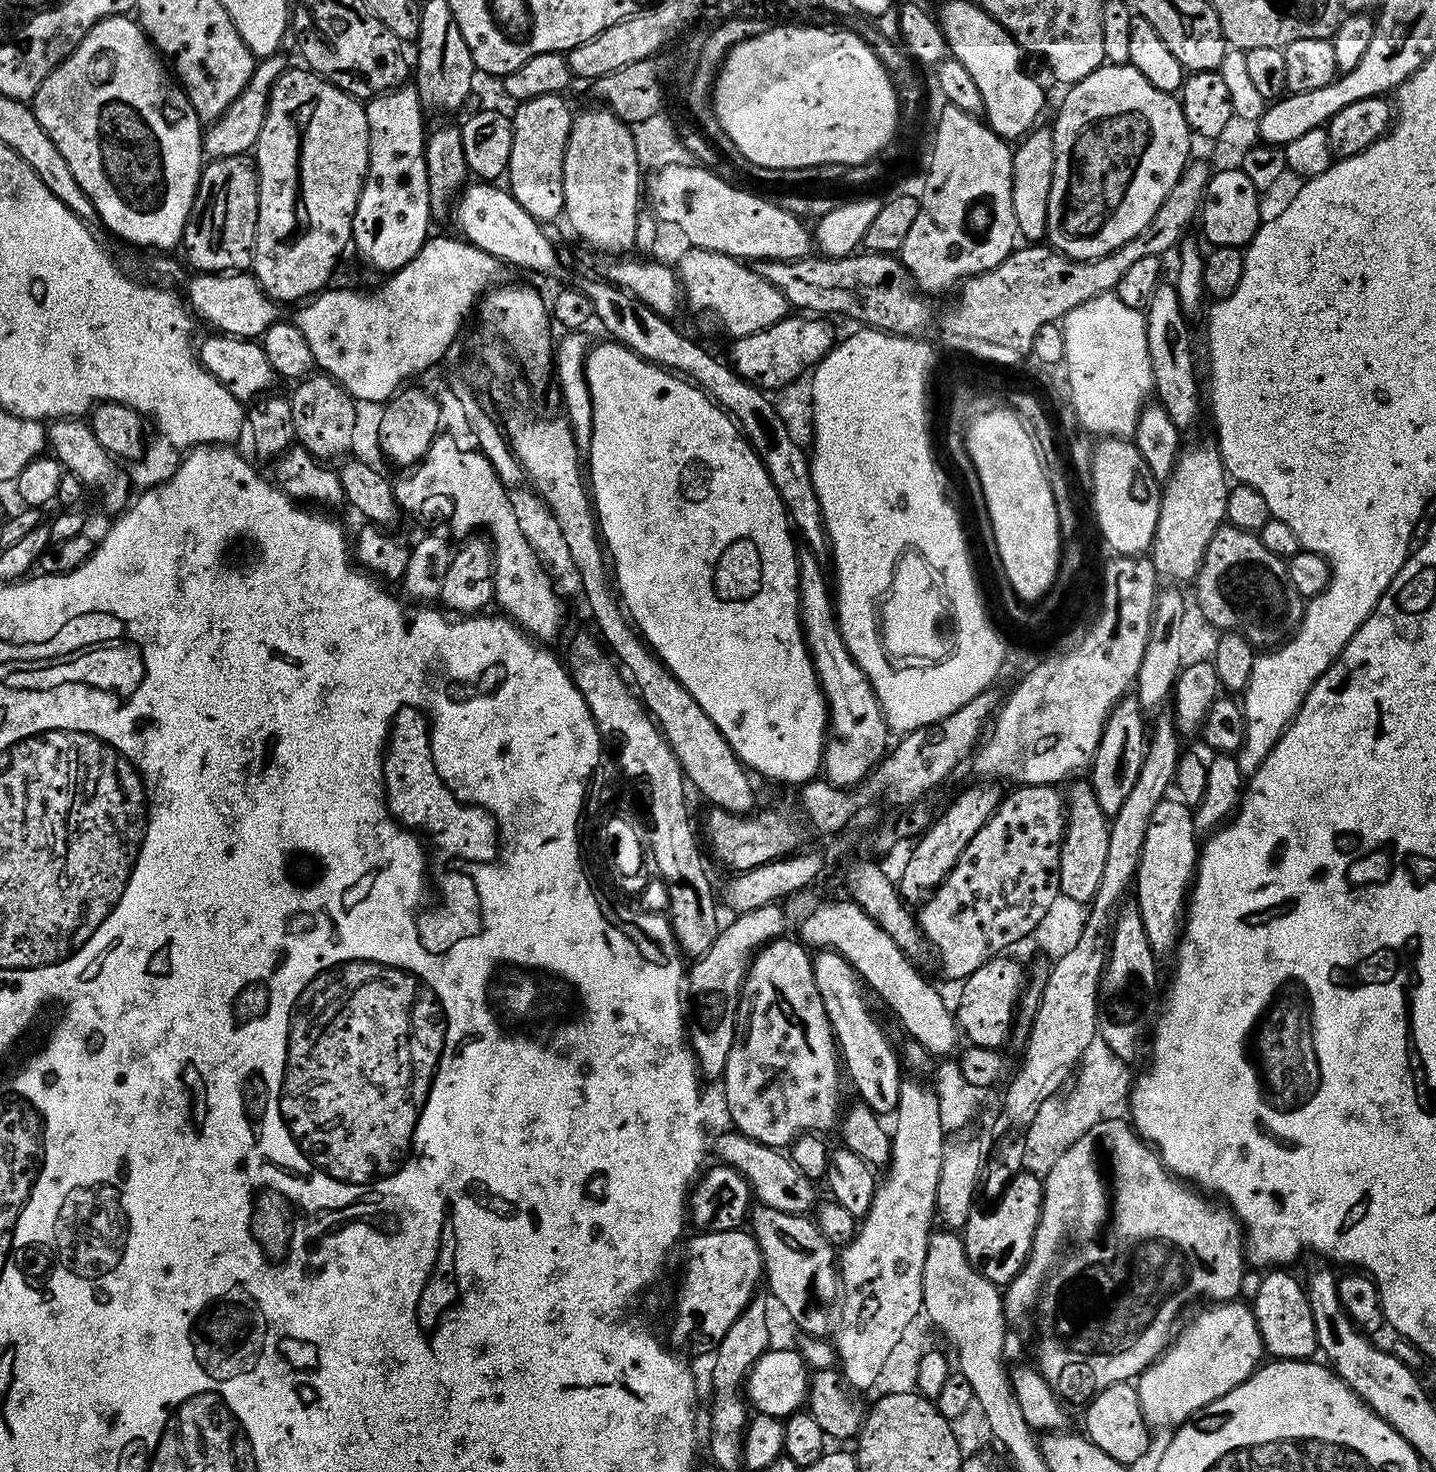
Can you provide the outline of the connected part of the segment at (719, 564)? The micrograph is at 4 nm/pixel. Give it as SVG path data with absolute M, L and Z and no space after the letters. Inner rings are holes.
M615 342L607 343L596 344L589 351L584 364L585 381L593 404L593 436L586 451L586 472L590 477L590 495L598 529L614 569L614 584L618 589L619 599L648 647L663 660L669 672L680 679L682 686L696 699L698 706L706 710L708 717L715 722L720 733L728 739L730 747L736 751L745 769L753 773L765 772L784 784L803 785L822 768L824 741L828 730L828 706L824 703L824 693L820 691L820 682L816 679L816 671L800 626L796 561L798 544L794 539L794 528L789 521L788 511L784 509L778 490L774 490L774 482L770 482L766 466L723 408L719 408L691 380L685 380L683 376L651 364L626 346Z

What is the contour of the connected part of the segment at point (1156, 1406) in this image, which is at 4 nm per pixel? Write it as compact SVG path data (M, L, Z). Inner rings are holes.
M1214 1302L1203 1308L1206 1309L1181 1333L1179 1331L1175 1335L1168 1349L1153 1361L1149 1368L1145 1368L1135 1381L1141 1414L1149 1429L1168 1427L1171 1429L1173 1426L1187 1424L1189 1420L1203 1412L1205 1406L1237 1388L1243 1380L1249 1380L1265 1359L1264 1343L1256 1325L1256 1316L1247 1303Z

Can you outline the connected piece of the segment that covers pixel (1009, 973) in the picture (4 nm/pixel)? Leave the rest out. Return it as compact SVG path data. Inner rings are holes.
M1001 954L988 960L959 985L960 1001L954 1004L954 1015L959 1031L968 1035L969 1045L1000 1050L1005 1047L1004 1042L1009 1041L1014 1013L1026 984L1026 968L1024 972L1018 961L1008 958Z

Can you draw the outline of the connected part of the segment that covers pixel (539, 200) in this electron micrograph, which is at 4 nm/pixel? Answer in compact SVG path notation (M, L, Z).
M542 94L538 98L521 100L515 105L516 113L511 113L512 145L510 146L510 162L506 173L506 184L512 196L534 219L541 222L552 220L564 211L564 163L566 162L566 146L570 138L574 111L564 101L563 95Z

